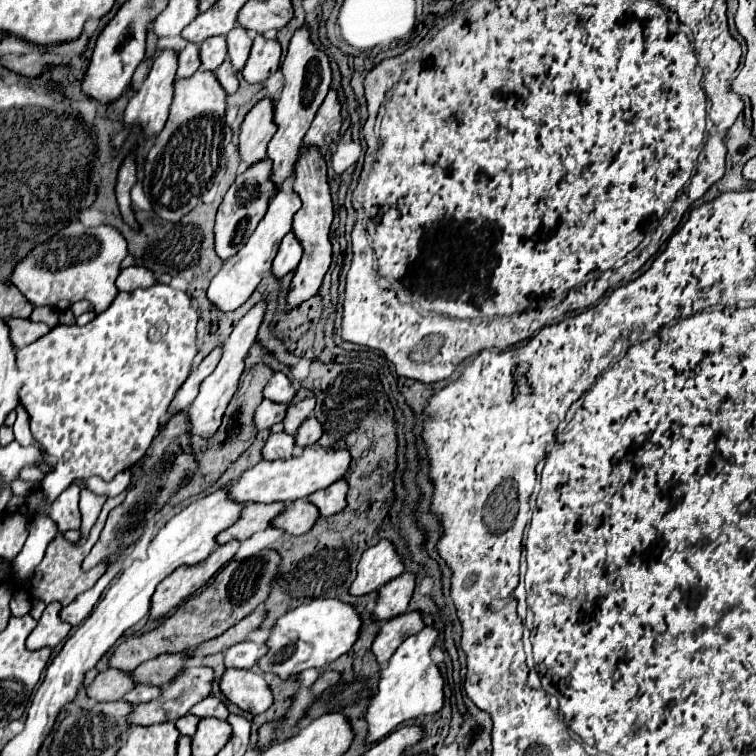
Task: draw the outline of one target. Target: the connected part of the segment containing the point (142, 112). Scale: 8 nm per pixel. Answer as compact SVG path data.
M162 50L162 54L154 60L148 78L144 80L144 84L140 86L140 90L130 98L130 102L128 102L128 106L126 106L126 112L124 112L124 122L126 122L126 126L140 124L140 126L144 128L146 136L158 134L158 132L164 128L164 122L166 122L168 112L170 112L172 96L174 96L176 70L178 70L178 52L176 52L176 50Z

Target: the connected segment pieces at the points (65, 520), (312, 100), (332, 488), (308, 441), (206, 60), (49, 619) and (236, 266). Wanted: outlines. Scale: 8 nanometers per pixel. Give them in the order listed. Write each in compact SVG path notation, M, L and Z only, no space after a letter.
M72 484L70 488L66 488L56 502L48 508L50 518L58 524L60 532L66 530L78 530L82 516L80 516L80 508L78 508L78 500L80 500L80 488L76 484Z
M300 26L292 40L288 54L280 66L284 74L284 84L282 90L276 98L274 104L274 120L278 124L278 132L274 138L268 142L268 158L274 162L272 166L272 180L280 186L288 176L292 176L294 162L298 158L298 150L302 146L302 138L310 126L310 122L316 116L318 106L326 98L332 82L332 68L330 68L330 58L326 56L324 50L318 50L314 42L310 40L310 26Z
M338 480L338 482L330 484L328 488L314 492L310 496L310 502L314 502L318 506L322 516L332 516L346 508L346 494L348 494L348 482Z
M310 416L296 432L296 446L298 448L312 446L320 436L322 436L322 424L316 420L316 416Z
M212 36L206 38L200 44L200 60L202 70L216 70L226 60L226 38L224 36Z
M52 602L46 606L46 610L42 612L42 618L38 620L38 626L32 630L32 634L26 640L26 646L30 650L38 650L42 646L58 646L62 640L66 640L68 632L70 632L70 624L62 622L58 612L60 612L62 604Z
M280 190L274 196L274 200L270 200L268 212L260 220L260 224L254 230L254 234L248 238L248 244L242 248L242 252L238 252L230 260L226 260L222 270L212 278L210 288L208 288L208 298L210 298L212 304L216 304L220 310L228 312L228 310L236 310L240 304L244 304L248 300L248 296L256 290L256 286L260 284L264 274L270 272L272 260L274 260L274 256L278 252L278 244L290 232L292 216L296 214L298 208L300 208L300 200L298 200L296 192Z

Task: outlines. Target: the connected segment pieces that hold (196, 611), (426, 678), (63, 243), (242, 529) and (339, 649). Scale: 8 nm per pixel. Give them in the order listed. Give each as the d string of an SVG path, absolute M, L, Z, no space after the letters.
M262 550L258 556L228 562L214 578L214 582L204 588L204 592L180 604L168 618L160 622L158 628L122 642L110 656L110 666L132 672L138 664L154 656L160 656L164 652L182 652L188 648L196 648L198 644L224 634L228 628L238 624L244 616L254 612L266 600L270 588L274 586L274 580L278 578L280 562L282 560L276 550Z
M426 626L418 634L410 636L388 660L382 668L382 678L378 686L378 694L370 702L366 710L368 720L368 742L376 742L390 734L398 724L414 720L422 714L434 714L444 704L444 678L438 664L432 660L432 650L438 644L440 630L434 626Z
M80 220L70 222L54 240L36 246L14 270L14 286L34 304L68 310L78 300L88 300L96 314L104 312L118 294L116 278L120 264L128 256L126 238L114 226L86 228Z
M282 502L248 504L244 508L240 520L218 536L218 544L226 544L230 540L246 540L252 534L270 528L270 520L274 520L274 516L278 516L278 512L282 512L282 508L286 508L286 504L282 504Z
M318 598L310 604L300 604L276 622L266 642L270 650L258 662L256 670L274 672L280 678L290 678L306 668L322 668L354 646L360 636L360 628L362 618L352 604L334 598Z

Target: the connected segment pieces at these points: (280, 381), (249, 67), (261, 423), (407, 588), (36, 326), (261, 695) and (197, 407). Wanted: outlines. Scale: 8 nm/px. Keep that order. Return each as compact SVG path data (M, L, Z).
M276 372L264 388L264 396L274 402L290 402L296 396L292 380L284 372Z
M256 34L250 58L242 70L246 82L264 82L270 74L274 74L280 66L282 48L278 40L268 40L262 34Z
M264 400L258 410L256 410L256 426L258 430L264 430L264 428L270 428L278 422L284 420L286 416L286 410L288 410L288 404L270 404L268 400Z
M402 572L402 576L396 576L394 580L390 580L390 584L384 584L380 588L378 604L372 612L374 618L382 622L382 620L394 618L398 614L404 614L414 588L416 588L416 574L414 572Z
M6 318L6 322L10 326L10 338L16 348L22 348L22 346L38 340L40 336L44 336L50 330L46 324L30 322L28 318Z
M228 668L220 680L224 696L242 710L258 716L274 704L274 696L260 672Z
M260 300L240 322L238 326L234 328L234 332L228 336L228 340L224 342L224 354L216 366L216 370L200 384L200 394L196 396L196 400L190 404L188 408L188 416L190 416L190 424L192 424L192 434L198 434L198 436L212 436L216 430L218 430L218 424L222 420L222 414L226 410L226 404L230 402L230 398L234 396L236 388L238 388L238 380L244 372L244 360L252 348L252 344L256 342L256 336L258 336L258 330L262 326L262 320L264 320L264 314L266 314L266 308L268 308L268 302L266 300Z

